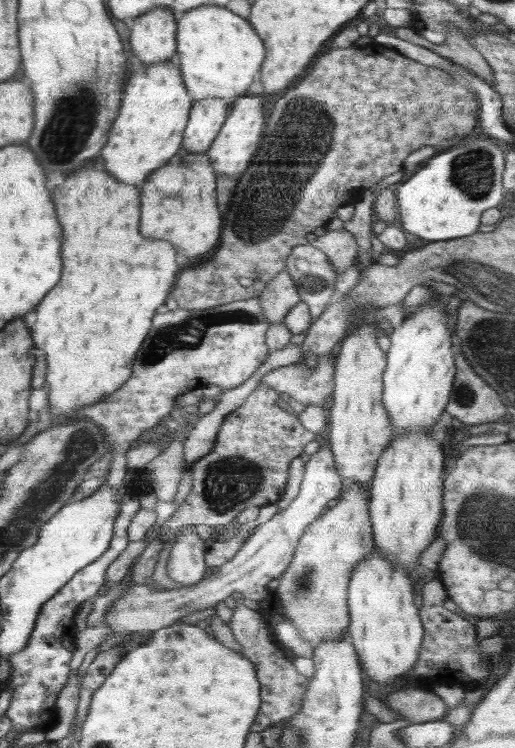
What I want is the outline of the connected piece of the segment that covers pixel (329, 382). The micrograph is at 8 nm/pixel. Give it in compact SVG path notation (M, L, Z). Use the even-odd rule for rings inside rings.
M337 347L318 356L318 364L314 369L308 368L304 360L281 366L264 374L260 378L260 383L272 387L279 393L288 394L296 402L328 407L334 392L336 354Z

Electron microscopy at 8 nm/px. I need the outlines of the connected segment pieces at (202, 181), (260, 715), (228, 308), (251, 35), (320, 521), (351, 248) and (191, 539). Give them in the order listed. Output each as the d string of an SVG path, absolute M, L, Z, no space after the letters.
M180 147L162 167L152 172L142 186L140 234L152 240L166 240L176 254L188 262L200 262L212 254L220 240L220 212L216 208L217 175L206 152L192 154Z
M240 603L233 609L232 617L227 625L232 629L236 642L240 643L244 654L256 670L256 678L260 682L260 710L255 717L256 722L252 724L250 732L266 730L268 726L278 722L286 722L296 715L302 705L304 693L308 686L309 678L296 671L292 663L293 656L290 656L286 648L280 647L270 638L268 626L261 613L256 612Z
M258 297L222 304L222 306L205 310L175 309L166 314L156 314L152 318L152 330L148 332L140 352L136 354L136 360L132 362L132 376L129 376L123 386L120 386L116 392L112 392L110 396L104 396L100 402L78 410L78 414L88 417L96 423L96 426L102 428L105 444L114 456L111 472L106 477L106 485L116 490L114 498L115 503L120 507L118 513L121 512L121 506L127 494L125 491L128 491L124 487L124 479L128 472L125 466L125 455L128 450L131 450L132 443L140 437L142 432L156 427L158 423L168 419L168 414L175 408L174 399L178 398L180 394L196 388L202 389L208 384L220 386L224 390L232 389L248 380L264 363L269 353L265 343L269 326L268 319L264 319L264 311L260 307Z
M208 4L180 15L176 27L175 54L192 103L205 99L223 99L232 103L248 94L250 85L262 68L266 48L246 19L224 6Z
M356 483L345 484L340 495L341 500L336 506L308 525L306 532L300 537L292 561L279 577L278 588L273 591L278 604L284 608L282 615L294 624L302 640L311 644L313 649L320 646L322 642L336 642L348 633L347 626L350 622L347 606L348 586L358 563L364 562L366 556L369 556L375 548L372 522L367 508L369 489Z
M345 228L321 231L317 239L310 241L309 244L328 255L336 276L356 264L357 257L360 255L360 247L355 237Z
M196 525L181 528L181 535L172 545L166 564L166 574L182 587L190 587L202 581L209 573L205 563L208 541L200 538Z

